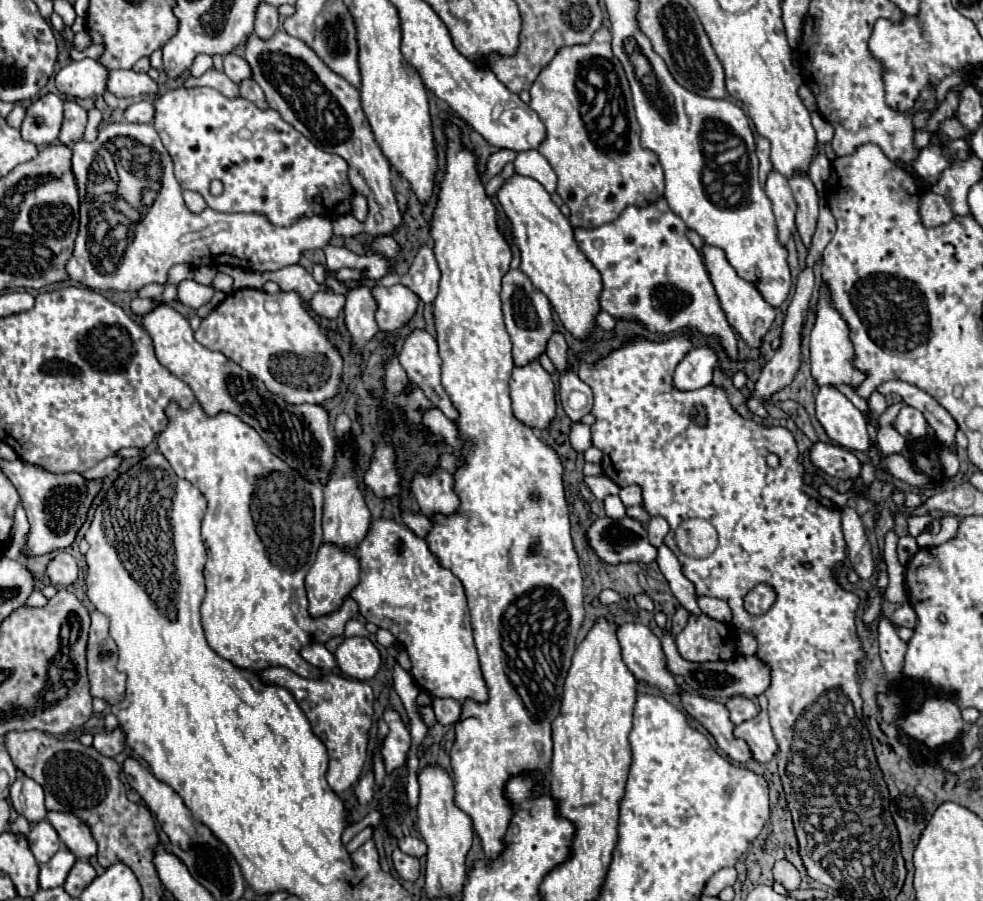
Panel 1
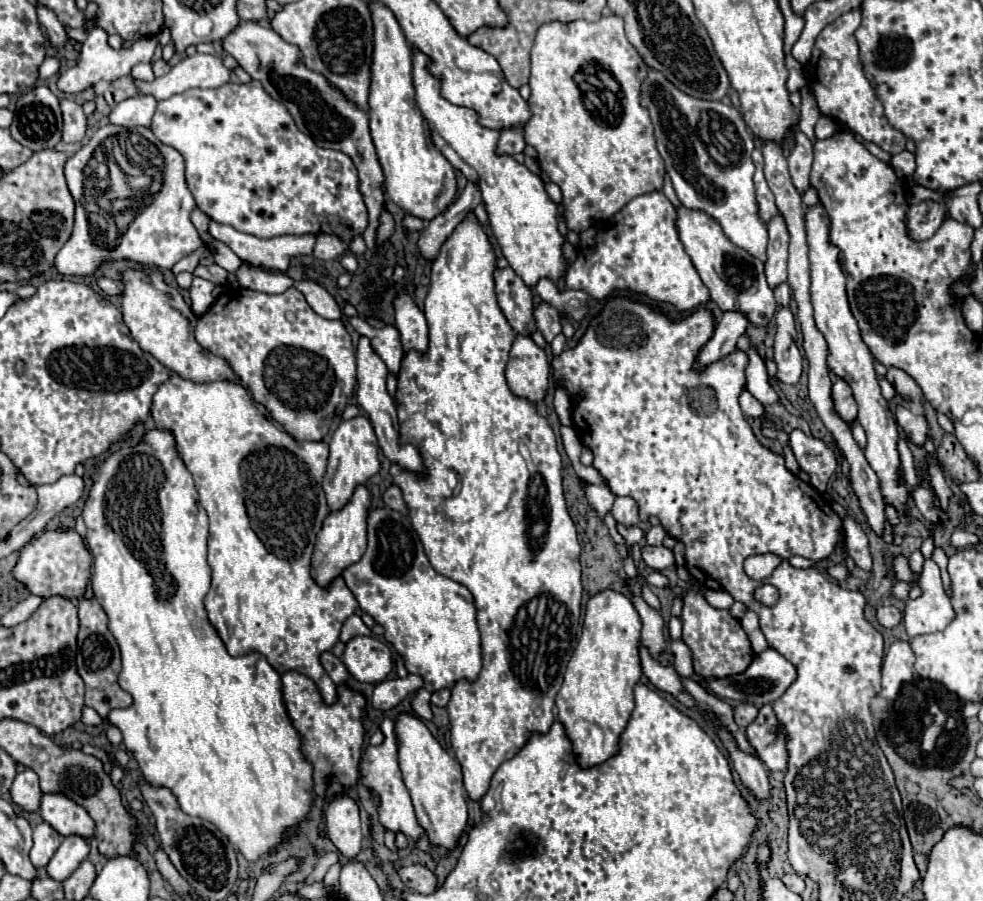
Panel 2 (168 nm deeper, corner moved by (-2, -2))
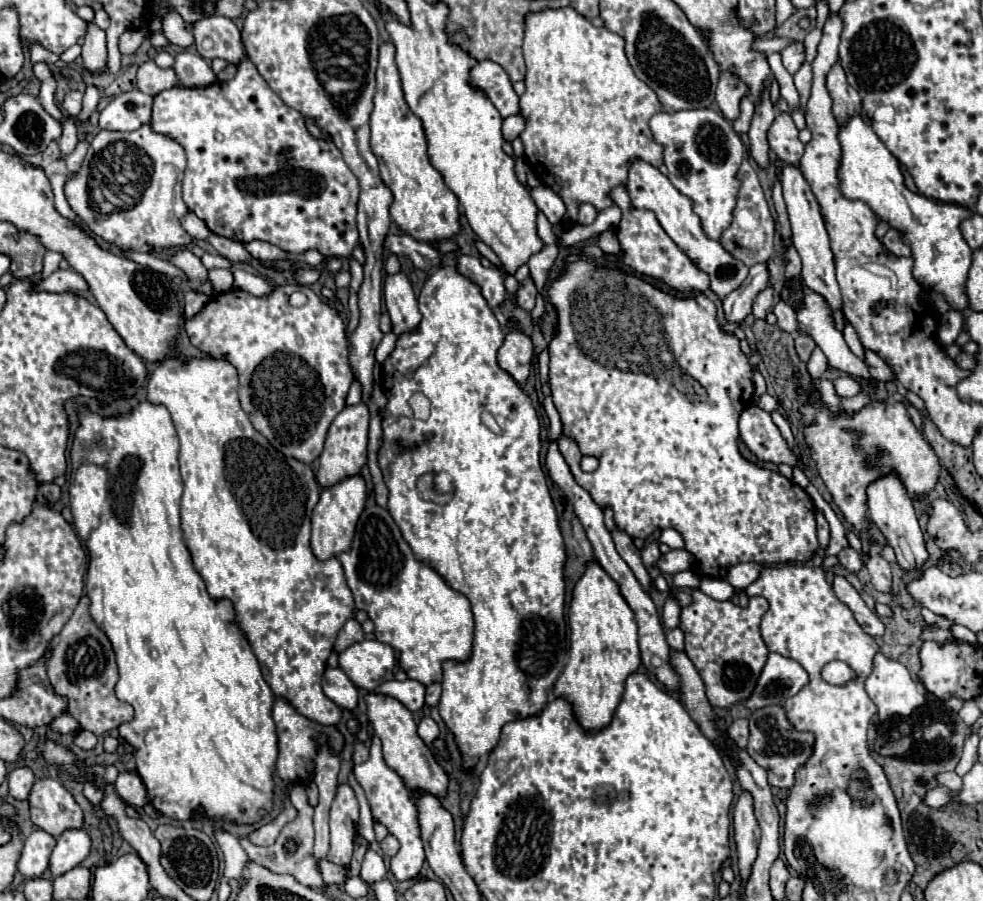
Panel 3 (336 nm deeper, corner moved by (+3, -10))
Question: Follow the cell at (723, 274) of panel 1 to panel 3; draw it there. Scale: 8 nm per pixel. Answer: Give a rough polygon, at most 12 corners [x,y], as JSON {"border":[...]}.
{"border":[[633,162],[627,190],[653,210],[669,238],[709,276],[717,298],[745,282],[749,268],[701,230],[667,176]]}

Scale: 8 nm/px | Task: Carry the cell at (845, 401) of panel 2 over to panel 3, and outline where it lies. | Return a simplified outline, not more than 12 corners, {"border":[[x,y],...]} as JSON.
{"border":[[837,378],[835,392],[851,398],[861,390],[855,378]]}

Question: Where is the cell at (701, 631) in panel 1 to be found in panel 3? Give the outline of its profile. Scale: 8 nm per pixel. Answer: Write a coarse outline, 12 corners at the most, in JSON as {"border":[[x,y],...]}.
{"border":[[701,590],[681,610],[711,706],[745,700],[767,660],[763,596]]}

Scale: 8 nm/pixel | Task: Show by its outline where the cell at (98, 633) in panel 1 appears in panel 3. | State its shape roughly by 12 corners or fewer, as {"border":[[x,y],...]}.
{"border":[[83,596],[47,662],[67,714],[97,736],[133,718]]}

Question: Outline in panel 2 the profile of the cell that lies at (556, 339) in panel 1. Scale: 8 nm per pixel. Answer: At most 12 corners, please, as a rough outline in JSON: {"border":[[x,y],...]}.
{"border":[[548,302],[534,306],[536,328],[546,342],[562,332],[558,310]]}

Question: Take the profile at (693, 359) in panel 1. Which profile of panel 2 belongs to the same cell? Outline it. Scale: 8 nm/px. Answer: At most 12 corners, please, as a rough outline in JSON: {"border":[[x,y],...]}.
{"border":[[724,312],[714,336],[698,352],[696,368],[730,354],[748,316]]}

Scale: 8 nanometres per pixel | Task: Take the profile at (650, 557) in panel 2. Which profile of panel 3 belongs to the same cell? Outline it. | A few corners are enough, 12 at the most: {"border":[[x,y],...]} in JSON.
{"border":[[671,550],[655,564],[663,574],[689,570],[693,556]]}

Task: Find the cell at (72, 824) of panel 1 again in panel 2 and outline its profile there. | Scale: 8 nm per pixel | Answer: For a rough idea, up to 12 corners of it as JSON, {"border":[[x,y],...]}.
{"border":[[42,794],[40,816],[62,836],[90,840],[94,820],[64,794]]}

